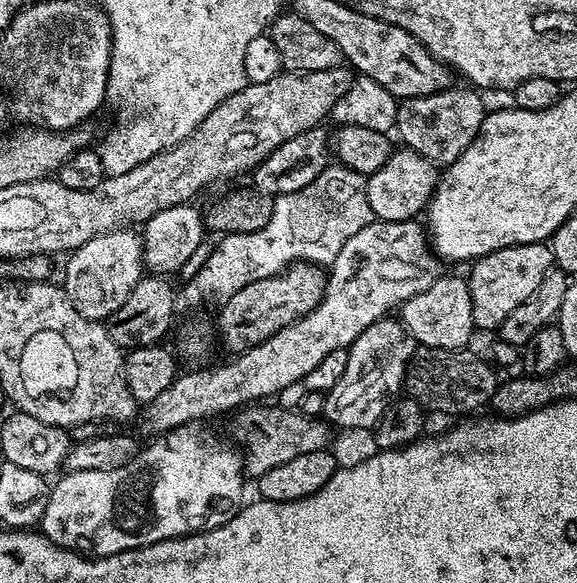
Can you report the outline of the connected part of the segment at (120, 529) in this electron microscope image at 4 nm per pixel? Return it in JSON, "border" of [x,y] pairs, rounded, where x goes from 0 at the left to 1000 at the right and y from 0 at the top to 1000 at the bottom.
{"border":[[[315,731],[270,746],[256,768],[243,767],[232,786],[201,803],[140,806],[104,815],[104,823],[88,830],[85,861],[71,894],[75,918],[121,947],[163,957],[250,940],[281,926],[296,926],[302,919],[328,919],[334,913],[386,899],[407,883],[411,866],[423,856],[421,786],[399,760],[350,755],[338,734],[343,732]]]}

